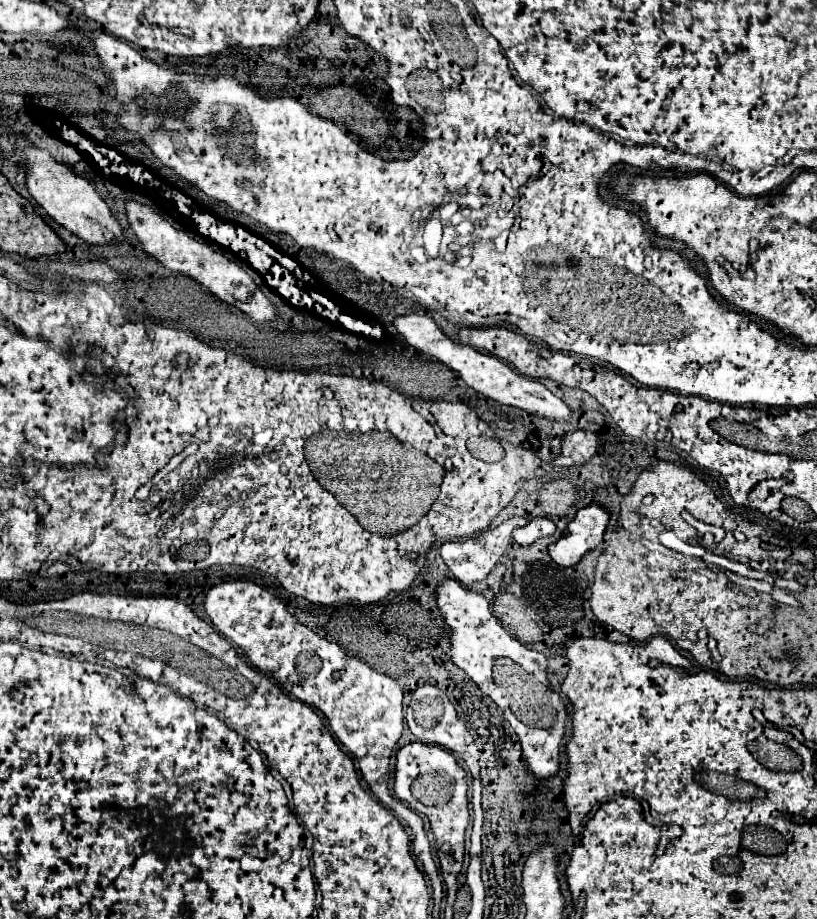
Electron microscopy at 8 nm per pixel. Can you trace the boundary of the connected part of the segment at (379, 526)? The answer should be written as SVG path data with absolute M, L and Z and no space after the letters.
M334 433L336 441L330 443L316 443L314 453L306 453L308 465L312 465L312 477L352 513L364 529L378 535L396 535L412 525L416 525L430 509L432 501L438 497L438 487L444 477L444 469L436 465L434 459L416 451L410 443L398 441L392 433Z

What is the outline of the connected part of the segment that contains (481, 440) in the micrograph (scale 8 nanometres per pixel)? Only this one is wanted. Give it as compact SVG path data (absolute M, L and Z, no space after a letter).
M472 437L468 441L468 449L482 461L500 461L504 457L504 447L494 437Z

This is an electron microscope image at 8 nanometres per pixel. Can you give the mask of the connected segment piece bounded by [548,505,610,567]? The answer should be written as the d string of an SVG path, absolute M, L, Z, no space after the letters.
M598 505L582 507L564 529L562 539L556 541L556 545L548 545L548 555L552 561L562 567L576 565L584 553L592 551L604 541L608 519L610 515Z

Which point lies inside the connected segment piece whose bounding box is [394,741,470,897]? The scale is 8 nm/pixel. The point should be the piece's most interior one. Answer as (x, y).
(429, 779)

